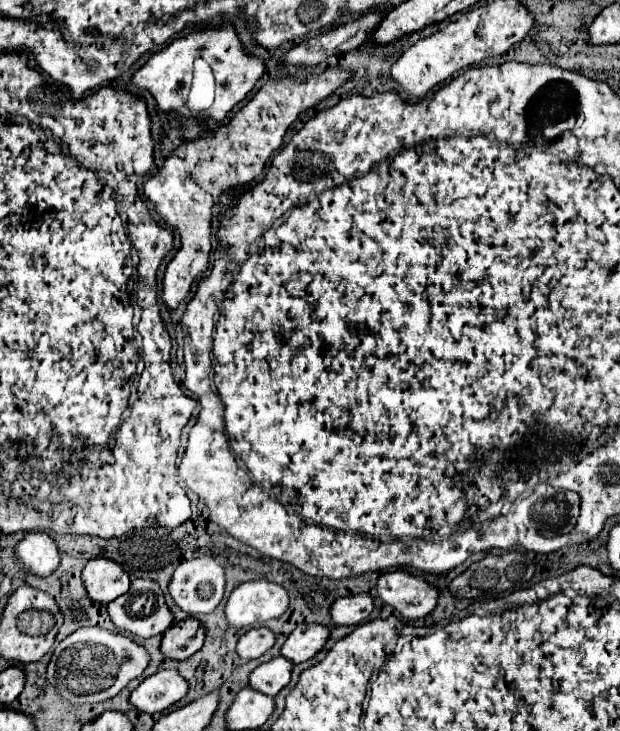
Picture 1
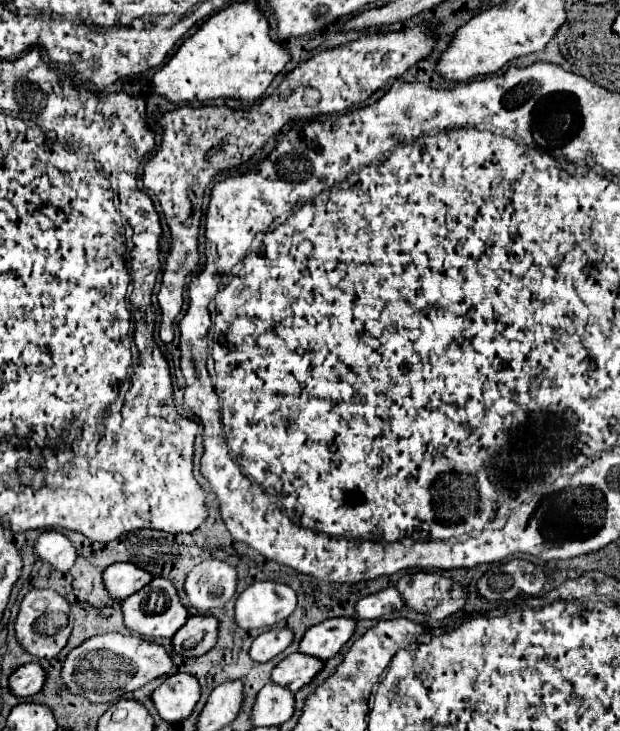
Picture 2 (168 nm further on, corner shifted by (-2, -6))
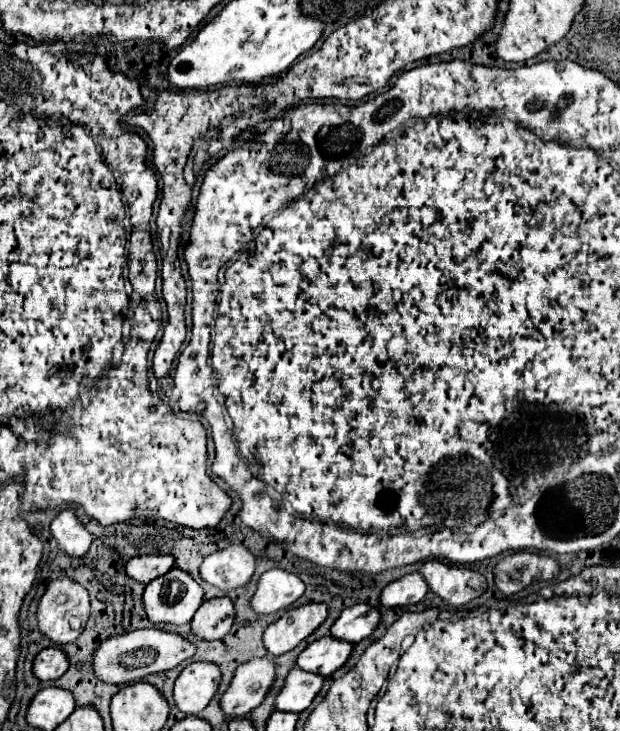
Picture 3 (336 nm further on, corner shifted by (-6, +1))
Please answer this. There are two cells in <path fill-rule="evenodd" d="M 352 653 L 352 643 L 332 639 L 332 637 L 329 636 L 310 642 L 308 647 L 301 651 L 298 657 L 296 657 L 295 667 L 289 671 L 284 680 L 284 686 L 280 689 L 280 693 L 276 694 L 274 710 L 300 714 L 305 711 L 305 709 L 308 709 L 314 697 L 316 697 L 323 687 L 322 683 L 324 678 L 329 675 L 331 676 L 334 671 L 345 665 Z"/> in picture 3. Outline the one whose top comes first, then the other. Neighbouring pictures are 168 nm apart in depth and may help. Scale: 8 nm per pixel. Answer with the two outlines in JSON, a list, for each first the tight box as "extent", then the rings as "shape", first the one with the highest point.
[{"extent":[295,636,352,678],"shape":[[[326,636],[310,642],[296,657],[295,667],[326,678],[345,665],[352,653],[352,643]]]},{"extent":[274,667,324,714],"shape":[[[293,667],[286,679],[280,693],[276,694],[274,710],[287,713],[300,714],[314,700],[314,697],[323,687],[324,677],[311,672],[301,671]]]}]

